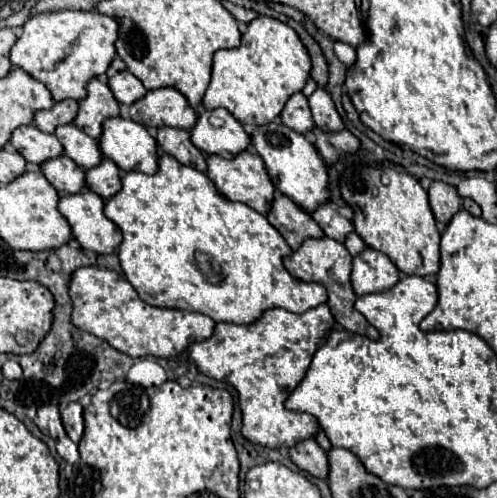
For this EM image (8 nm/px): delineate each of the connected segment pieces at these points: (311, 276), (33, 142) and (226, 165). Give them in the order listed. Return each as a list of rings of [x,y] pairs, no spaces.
[[[320,237],[320,239],[306,239],[300,249],[296,249],[292,255],[284,257],[284,267],[288,269],[288,273],[292,273],[294,277],[302,279],[302,281],[314,281],[326,287],[328,291],[328,301],[326,305],[332,311],[332,317],[336,319],[336,323],[340,323],[346,331],[370,337],[370,339],[378,339],[378,331],[364,319],[364,315],[360,315],[354,309],[354,301],[356,301],[356,293],[352,291],[352,283],[350,283],[350,271],[352,271],[352,255],[346,251],[346,247],[338,241],[332,241],[330,237]]]
[[[22,125],[14,129],[10,137],[10,145],[30,163],[42,163],[46,159],[54,159],[62,155],[62,143],[48,133],[38,131],[34,125]]]
[[[242,151],[232,159],[224,159],[220,155],[208,155],[206,163],[208,163],[206,175],[216,185],[220,195],[224,195],[228,201],[244,203],[244,205],[248,205],[250,209],[254,209],[262,215],[266,215],[270,211],[270,203],[274,199],[274,185],[272,185],[268,173],[266,173],[264,161],[256,153]]]

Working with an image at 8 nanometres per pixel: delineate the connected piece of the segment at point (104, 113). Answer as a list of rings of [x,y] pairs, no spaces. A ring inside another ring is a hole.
[[[98,79],[88,81],[86,91],[88,95],[80,101],[74,125],[92,139],[98,139],[102,135],[102,121],[118,115],[118,101],[114,99],[110,87]]]

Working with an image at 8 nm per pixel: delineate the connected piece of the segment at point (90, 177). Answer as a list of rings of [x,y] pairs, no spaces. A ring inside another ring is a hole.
[[[104,157],[100,161],[100,165],[86,169],[86,185],[94,193],[98,193],[102,199],[110,199],[112,195],[116,195],[122,189],[118,165]]]

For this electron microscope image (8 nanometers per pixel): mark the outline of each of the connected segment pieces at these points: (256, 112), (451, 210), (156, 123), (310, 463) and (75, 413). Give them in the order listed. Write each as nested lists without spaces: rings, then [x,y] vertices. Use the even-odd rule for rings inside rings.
[[[260,15],[248,23],[248,31],[236,49],[218,49],[212,61],[212,81],[202,99],[206,109],[224,107],[242,125],[272,123],[288,97],[302,91],[310,77],[310,57],[298,33],[286,23]]]
[[[432,181],[430,189],[428,189],[428,197],[430,197],[430,209],[432,209],[436,221],[442,227],[460,209],[468,209],[472,215],[480,215],[480,207],[472,199],[462,199],[456,193],[456,187],[452,187],[452,185],[444,183],[444,181]]]
[[[162,87],[148,91],[142,99],[134,101],[130,105],[130,119],[152,129],[192,129],[196,123],[196,111],[178,89]]]
[[[304,439],[304,441],[296,443],[294,447],[290,447],[288,449],[288,457],[302,471],[306,471],[306,473],[310,473],[314,477],[320,477],[320,479],[328,477],[326,451],[314,439]]]
[[[68,403],[62,411],[62,423],[68,433],[68,437],[78,443],[84,431],[84,419],[82,419],[82,405],[80,403]]]

